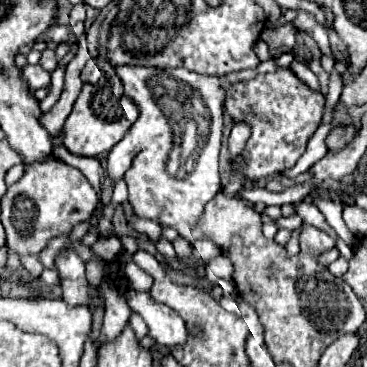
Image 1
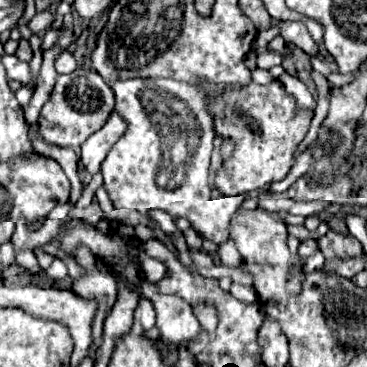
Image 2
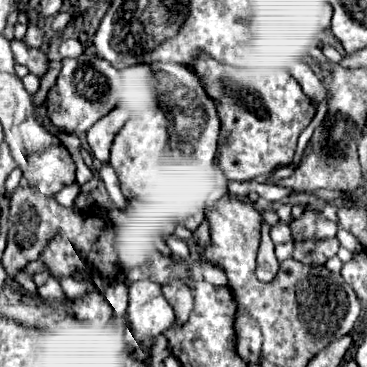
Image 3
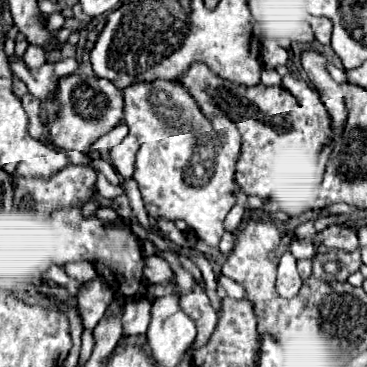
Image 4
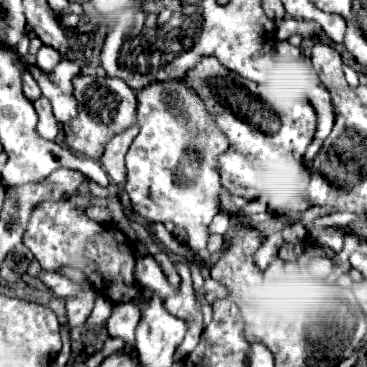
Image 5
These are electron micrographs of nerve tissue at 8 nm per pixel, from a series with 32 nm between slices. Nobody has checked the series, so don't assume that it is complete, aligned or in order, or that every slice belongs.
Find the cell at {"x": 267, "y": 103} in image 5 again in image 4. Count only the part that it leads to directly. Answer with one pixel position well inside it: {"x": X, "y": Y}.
{"x": 283, "y": 128}

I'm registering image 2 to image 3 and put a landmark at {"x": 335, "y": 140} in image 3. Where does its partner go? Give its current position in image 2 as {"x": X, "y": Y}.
{"x": 328, "y": 157}

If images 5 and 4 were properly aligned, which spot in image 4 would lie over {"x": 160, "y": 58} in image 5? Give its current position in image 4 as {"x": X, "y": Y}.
{"x": 148, "y": 59}

